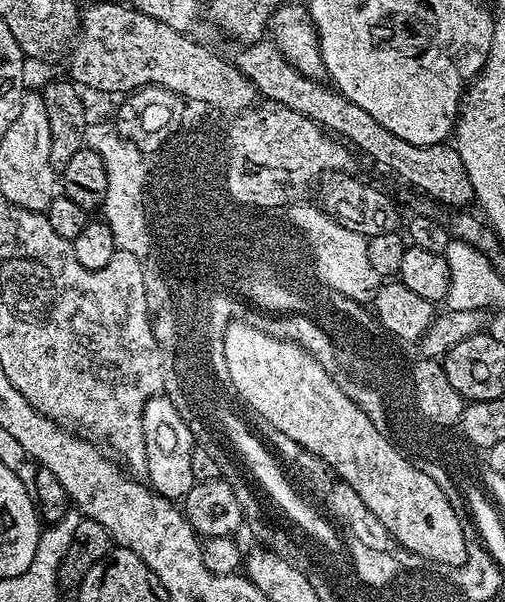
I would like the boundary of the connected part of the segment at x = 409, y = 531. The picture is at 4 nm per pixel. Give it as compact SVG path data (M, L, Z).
M242 320L230 322L223 333L223 346L233 393L238 393L257 417L323 458L339 478L352 484L397 545L399 542L404 549L427 558L430 564L464 562L465 528L448 504L438 478L425 475L409 462L306 350L296 342L256 332Z

